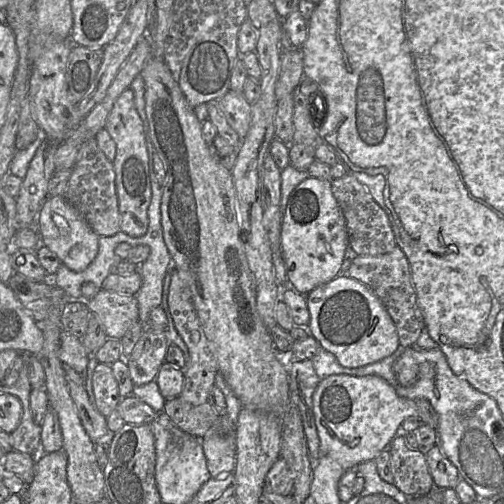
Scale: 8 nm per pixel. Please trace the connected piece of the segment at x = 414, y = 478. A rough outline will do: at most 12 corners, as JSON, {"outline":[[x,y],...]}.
{"outline":[[393,439],[394,485],[408,498],[436,489],[426,454]]}

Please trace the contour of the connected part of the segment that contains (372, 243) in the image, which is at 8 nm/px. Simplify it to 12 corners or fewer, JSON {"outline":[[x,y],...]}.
{"outline":[[356,177],[331,181],[348,245],[360,256],[389,253],[386,211]]}

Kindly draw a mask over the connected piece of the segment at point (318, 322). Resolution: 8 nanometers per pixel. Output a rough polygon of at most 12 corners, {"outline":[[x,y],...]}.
{"outline":[[340,275],[306,298],[310,335],[342,366],[399,353],[391,316]]}

